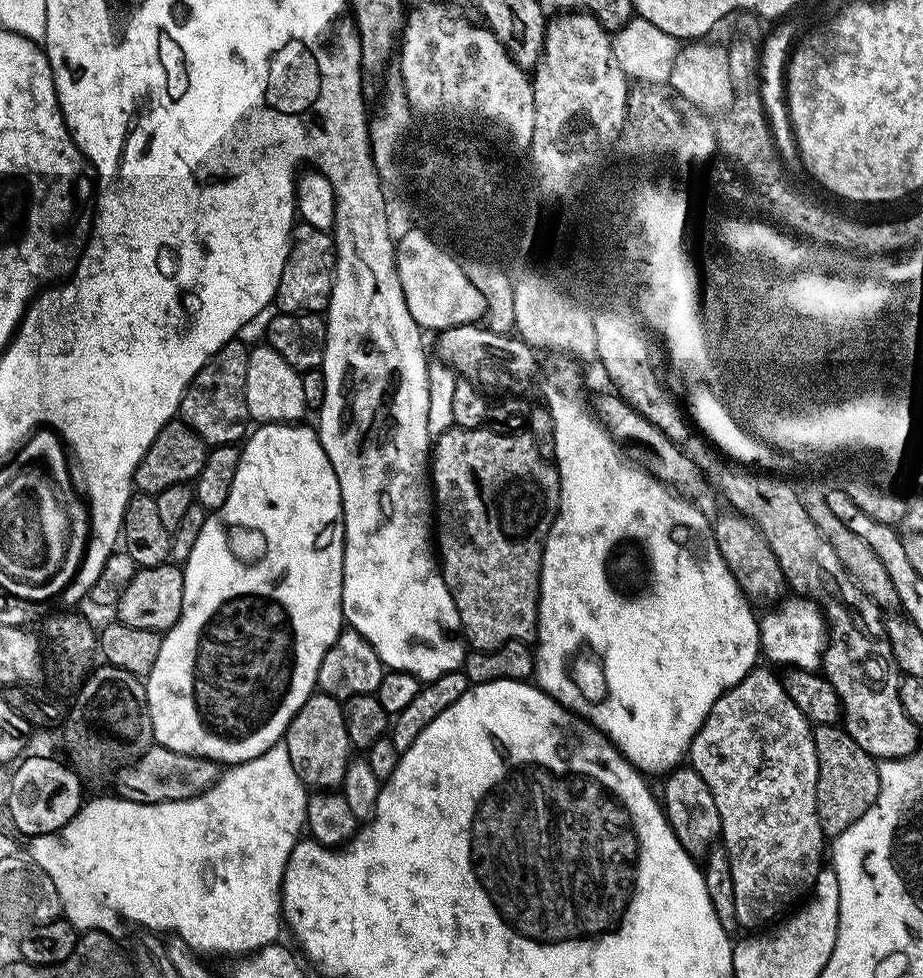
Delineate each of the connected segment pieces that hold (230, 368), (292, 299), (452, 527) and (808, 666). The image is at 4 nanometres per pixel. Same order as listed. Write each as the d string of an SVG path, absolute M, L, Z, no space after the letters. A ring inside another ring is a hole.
M237 338L222 345L202 366L202 370L198 370L180 403L179 419L189 424L203 438L205 445L236 444L243 441L249 431L246 366L250 348L242 341Z
M303 222L294 228L292 249L288 261L280 275L280 285L276 291L275 303L280 304L279 311L284 314L302 312L323 313L332 296L332 286L336 278L336 246L333 237L327 231L316 229Z
M453 426L435 437L430 452L438 564L454 598L463 635L478 652L494 650L511 640L532 642L536 639L536 623L540 617L540 567L544 540L560 510L560 469L547 455L544 457L540 453L530 433L528 430L496 432L491 426Z
M788 594L765 612L768 613L759 617L761 653L769 656L773 665L785 664L783 667L788 670L817 671L824 663L824 650L828 646L828 622L820 605L806 596Z

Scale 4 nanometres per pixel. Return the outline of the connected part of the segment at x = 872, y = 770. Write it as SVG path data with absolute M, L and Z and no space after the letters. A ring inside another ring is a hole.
M818 724L812 729L814 746L818 754L818 790L816 791L816 809L825 837L835 838L842 834L878 798L880 789L880 769L877 761L843 727L835 724Z

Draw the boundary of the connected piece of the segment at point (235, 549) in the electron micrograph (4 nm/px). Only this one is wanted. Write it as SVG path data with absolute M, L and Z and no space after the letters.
M297 422L295 424L262 424L251 429L250 435L243 441L242 447L240 448L240 461L238 462L238 470L234 474L234 486L230 486L230 498L226 498L226 502L222 502L220 508L209 511L207 515L205 515L202 534L198 534L198 542L194 542L194 550L190 550L190 558L183 561L184 593L182 594L182 614L178 618L178 622L174 622L174 626L163 633L160 649L158 650L158 658L154 661L154 670L150 670L150 674L147 676L144 685L144 689L146 690L146 702L148 703L150 714L152 715L152 735L155 743L161 744L163 748L178 750L178 754L194 754L195 756L206 758L207 760L215 760L216 763L221 766L241 764L250 758L258 758L258 754L270 750L270 746L274 746L283 741L284 731L290 726L294 714L298 714L298 710L301 706L309 700L313 692L317 691L316 679L318 678L318 666L322 666L322 658L326 654L326 650L330 650L330 646L340 637L341 631L346 624L344 611L342 610L342 582L344 581L344 507L342 506L342 494L338 486L338 474L334 474L334 466L330 466L330 458L322 446L319 431L317 431L315 427L307 428L306 425L307 423L304 422Z

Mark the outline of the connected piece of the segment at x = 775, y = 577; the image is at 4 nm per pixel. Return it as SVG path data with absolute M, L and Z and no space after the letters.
M735 510L727 511L720 517L715 517L714 531L718 550L722 550L722 558L726 566L730 566L730 574L734 574L738 586L749 601L757 605L764 604L763 606L779 601L785 595L786 585L782 566L778 566L778 558L774 558L774 550L770 550L766 538L762 538L762 530L753 520Z

